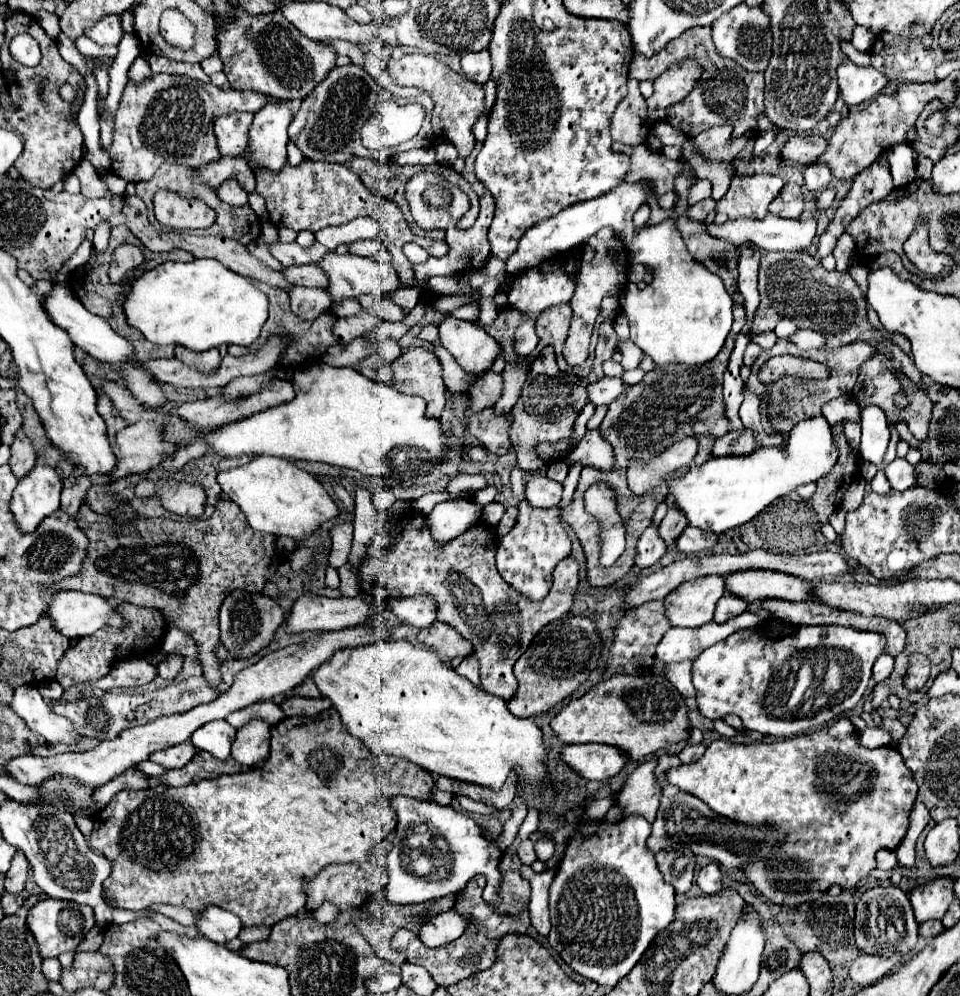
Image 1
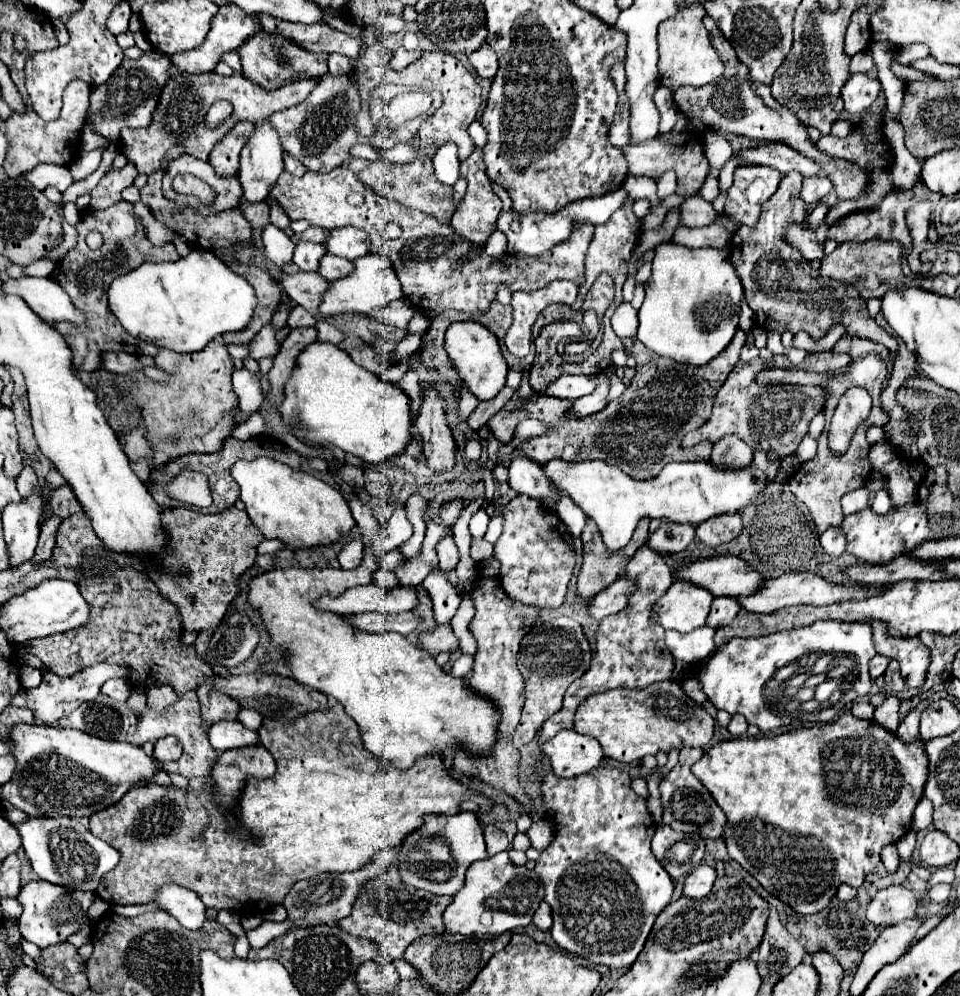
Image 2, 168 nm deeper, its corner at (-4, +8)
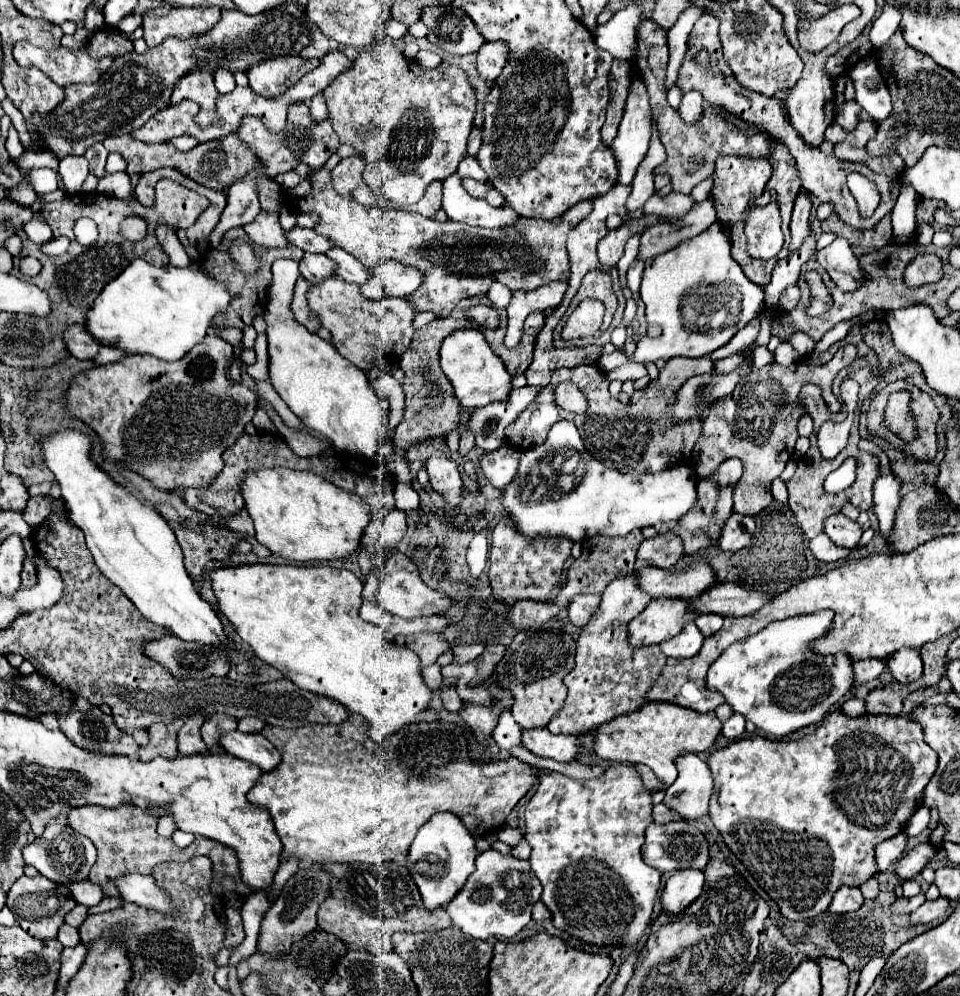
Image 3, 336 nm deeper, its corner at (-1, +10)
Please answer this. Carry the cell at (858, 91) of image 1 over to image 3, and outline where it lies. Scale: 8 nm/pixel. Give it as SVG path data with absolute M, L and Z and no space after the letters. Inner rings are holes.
M848 101L848 103L840 105L840 107L836 107L836 119L834 119L834 121L836 121L846 133L850 133L850 131L854 131L856 125L858 125L860 111L862 111L862 109L858 107L856 101Z

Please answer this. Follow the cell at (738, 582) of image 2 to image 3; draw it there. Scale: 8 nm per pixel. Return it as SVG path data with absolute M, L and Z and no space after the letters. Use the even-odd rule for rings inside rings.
M696 561L684 571L664 571L644 565L636 567L634 575L640 589L652 599L698 597L698 593L704 593L712 583L716 583L716 573L706 561Z

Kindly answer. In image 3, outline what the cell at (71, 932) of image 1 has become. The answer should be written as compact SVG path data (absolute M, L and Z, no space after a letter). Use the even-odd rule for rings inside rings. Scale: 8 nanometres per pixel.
M42 875L20 877L10 887L6 905L16 915L16 921L20 923L20 927L36 939L54 939L58 935L58 929L64 925L64 915L76 907L66 885L58 885Z

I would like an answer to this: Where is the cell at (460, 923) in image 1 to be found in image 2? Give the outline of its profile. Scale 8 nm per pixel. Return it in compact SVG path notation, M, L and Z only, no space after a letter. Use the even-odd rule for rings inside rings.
M503 851L469 867L465 887L453 897L451 905L443 913L445 931L491 939L505 931L527 927L541 901L543 887L535 871L513 865L507 851Z

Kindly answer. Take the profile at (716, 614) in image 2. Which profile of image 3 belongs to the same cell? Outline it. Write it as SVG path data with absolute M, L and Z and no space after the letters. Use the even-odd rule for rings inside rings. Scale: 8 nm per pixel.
M714 613L698 615L698 617L694 619L694 623L696 623L696 627L700 629L700 633L702 633L704 637L710 637L710 635L714 635L714 633L722 627L722 617L718 617L718 615L714 615Z

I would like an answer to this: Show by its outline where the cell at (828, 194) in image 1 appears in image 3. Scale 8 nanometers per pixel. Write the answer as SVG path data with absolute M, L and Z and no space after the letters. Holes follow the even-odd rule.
M810 233L810 237L806 239L806 243L792 255L788 255L786 259L778 261L778 265L774 267L774 273L772 273L772 281L770 285L766 287L766 309L776 309L778 307L778 297L780 293L790 287L790 285L796 285L798 277L800 277L800 267L810 259L810 255L816 251L814 249L816 245L816 237L814 233Z

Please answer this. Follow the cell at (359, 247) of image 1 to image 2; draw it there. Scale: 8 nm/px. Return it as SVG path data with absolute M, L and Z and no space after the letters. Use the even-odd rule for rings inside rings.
M341 227L333 229L327 239L327 251L339 257L345 257L349 261L363 257L371 251L369 235L357 227Z

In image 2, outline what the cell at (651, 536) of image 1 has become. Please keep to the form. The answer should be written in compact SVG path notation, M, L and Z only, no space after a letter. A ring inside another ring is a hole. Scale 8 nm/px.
M647 543L637 549L633 559L629 561L627 577L633 579L639 589L629 599L627 609L619 611L617 615L611 615L599 623L599 629L595 633L597 637L597 651L593 655L589 671L573 681L565 693L563 707L555 715L551 715L545 725L541 727L538 743L543 747L547 741L551 741L561 729L573 729L573 715L579 703L593 693L601 693L607 689L627 687L627 689L641 689L649 687L651 683L671 679L673 671L673 657L669 655L665 647L665 629L655 621L653 607L657 599L667 591L667 587L673 583L671 579L671 567L667 565L667 559L651 549Z

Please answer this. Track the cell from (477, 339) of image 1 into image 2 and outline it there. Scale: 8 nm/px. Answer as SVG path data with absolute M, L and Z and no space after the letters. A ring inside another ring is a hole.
M475 321L451 323L447 333L445 333L445 351L477 399L493 399L505 387L507 363L501 355L499 341L481 323L475 323Z

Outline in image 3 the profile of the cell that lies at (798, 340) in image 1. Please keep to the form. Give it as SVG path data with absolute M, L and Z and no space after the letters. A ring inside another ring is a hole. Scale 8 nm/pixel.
M782 342L773 353L774 360L778 364L790 366L799 360L799 354L787 342Z

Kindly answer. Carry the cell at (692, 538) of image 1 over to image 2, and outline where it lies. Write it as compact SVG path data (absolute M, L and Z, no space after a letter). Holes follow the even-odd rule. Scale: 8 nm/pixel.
M721 515L717 519L707 519L697 525L697 539L709 547L717 547L721 543L731 541L741 531L741 517L737 515Z

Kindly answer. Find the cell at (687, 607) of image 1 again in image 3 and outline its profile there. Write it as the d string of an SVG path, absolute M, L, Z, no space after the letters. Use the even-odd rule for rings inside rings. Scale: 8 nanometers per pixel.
M650 601L650 605L628 623L628 643L636 649L660 645L680 633L686 621L694 621L694 613L686 613L686 601Z

